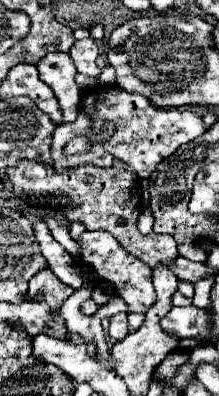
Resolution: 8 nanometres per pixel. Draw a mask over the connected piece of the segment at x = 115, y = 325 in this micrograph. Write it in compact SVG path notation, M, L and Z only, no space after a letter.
M115 314L115 316L111 318L109 338L113 338L113 340L123 340L123 336L127 336L127 332L129 332L127 314Z

